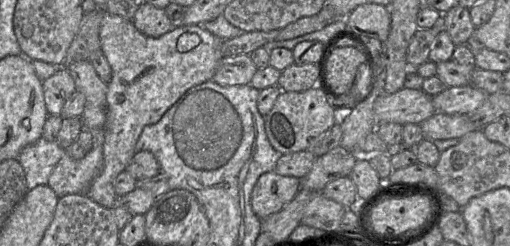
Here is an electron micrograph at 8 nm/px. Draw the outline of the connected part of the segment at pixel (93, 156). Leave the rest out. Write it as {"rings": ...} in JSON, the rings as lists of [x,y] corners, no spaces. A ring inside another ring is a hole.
{"rings":[[[103,133],[94,135],[94,145],[92,149],[81,159],[75,160],[68,154],[59,160],[54,167],[47,185],[55,192],[58,197],[69,194],[86,194],[92,181],[100,174],[103,168]]]}

